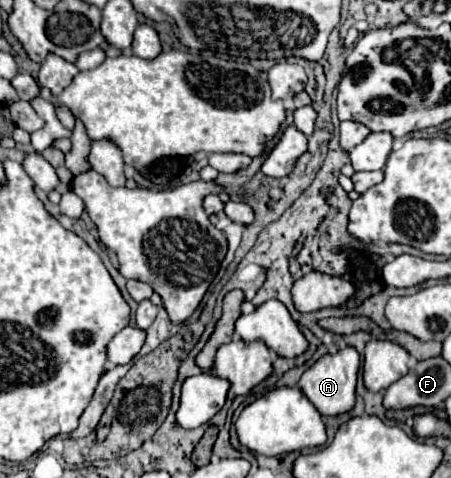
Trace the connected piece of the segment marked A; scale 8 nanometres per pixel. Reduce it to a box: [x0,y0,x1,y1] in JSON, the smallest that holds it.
[298,347,360,415]

